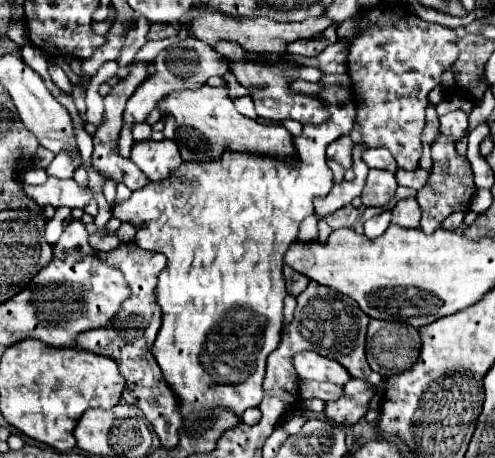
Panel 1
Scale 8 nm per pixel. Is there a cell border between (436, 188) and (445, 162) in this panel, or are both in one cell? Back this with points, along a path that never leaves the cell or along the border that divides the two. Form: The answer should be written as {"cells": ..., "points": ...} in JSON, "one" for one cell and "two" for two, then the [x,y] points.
{"cells":"one","points":[[440,175]]}

